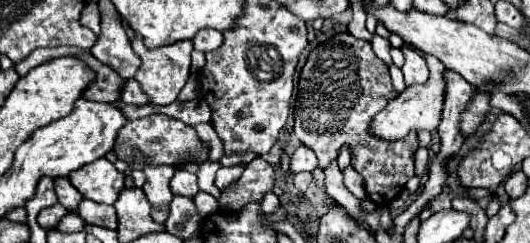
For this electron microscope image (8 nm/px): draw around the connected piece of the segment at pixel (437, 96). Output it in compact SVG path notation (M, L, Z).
M425 54L423 56L427 66L429 66L429 80L421 86L411 86L411 88L405 88L397 98L393 98L379 114L375 114L373 122L371 122L371 134L381 138L381 140L389 140L389 142L395 142L395 140L401 140L405 138L407 132L411 130L437 130L439 126L439 120L441 120L441 108L443 108L443 94L445 94L445 84L443 84L443 70L445 66L431 54Z

